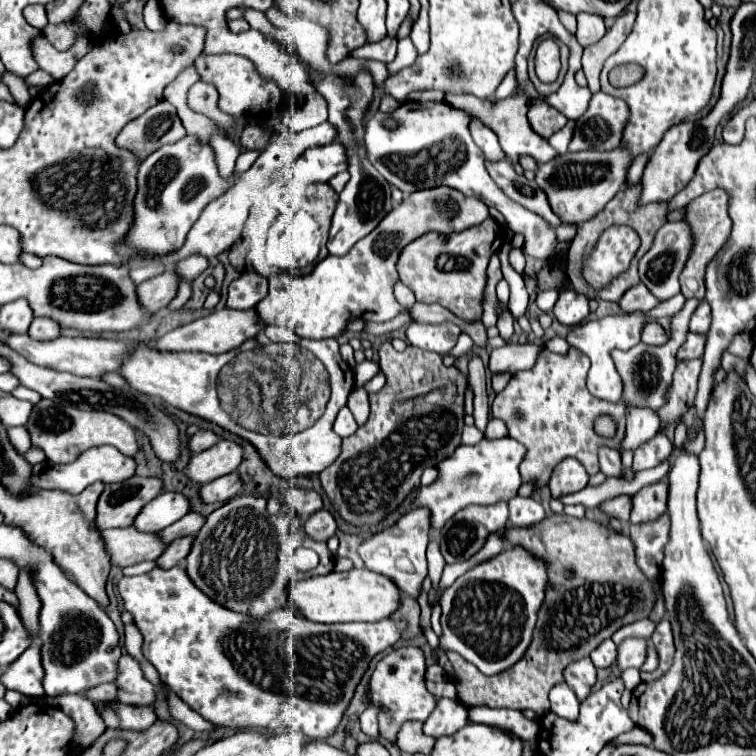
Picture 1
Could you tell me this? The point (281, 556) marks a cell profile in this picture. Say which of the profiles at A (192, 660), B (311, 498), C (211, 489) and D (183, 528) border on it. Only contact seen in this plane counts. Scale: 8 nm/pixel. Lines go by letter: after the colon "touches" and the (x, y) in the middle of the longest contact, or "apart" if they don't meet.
A: touches (222, 605)
B: touches (293, 512)
C: touches (233, 497)
D: touches (201, 527)

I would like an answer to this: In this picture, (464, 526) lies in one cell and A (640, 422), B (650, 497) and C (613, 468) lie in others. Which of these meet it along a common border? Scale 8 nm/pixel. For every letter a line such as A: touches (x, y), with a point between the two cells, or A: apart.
A: apart
B: apart
C: apart

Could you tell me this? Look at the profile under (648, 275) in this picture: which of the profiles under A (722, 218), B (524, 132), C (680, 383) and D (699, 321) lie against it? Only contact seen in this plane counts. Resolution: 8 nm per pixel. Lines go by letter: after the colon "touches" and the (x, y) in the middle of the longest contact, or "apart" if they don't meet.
A: touches (689, 254)
B: apart
C: apart
D: apart

